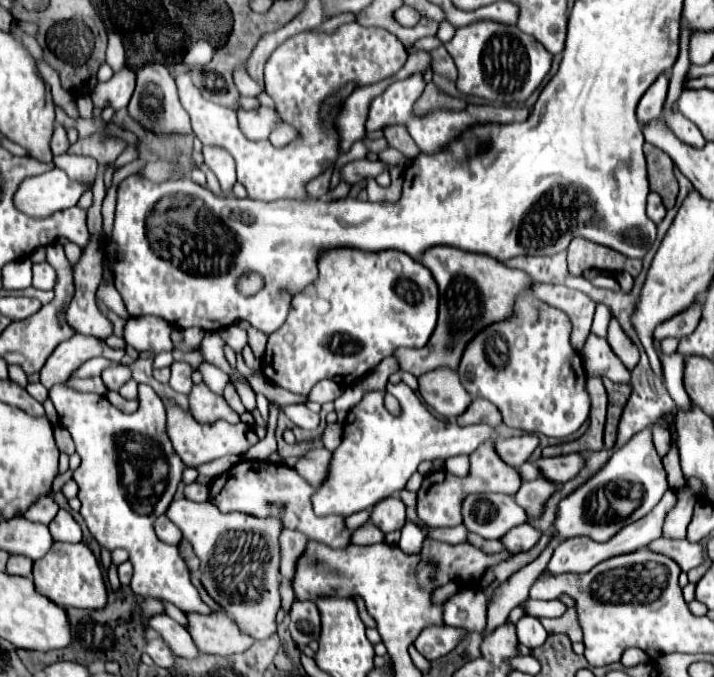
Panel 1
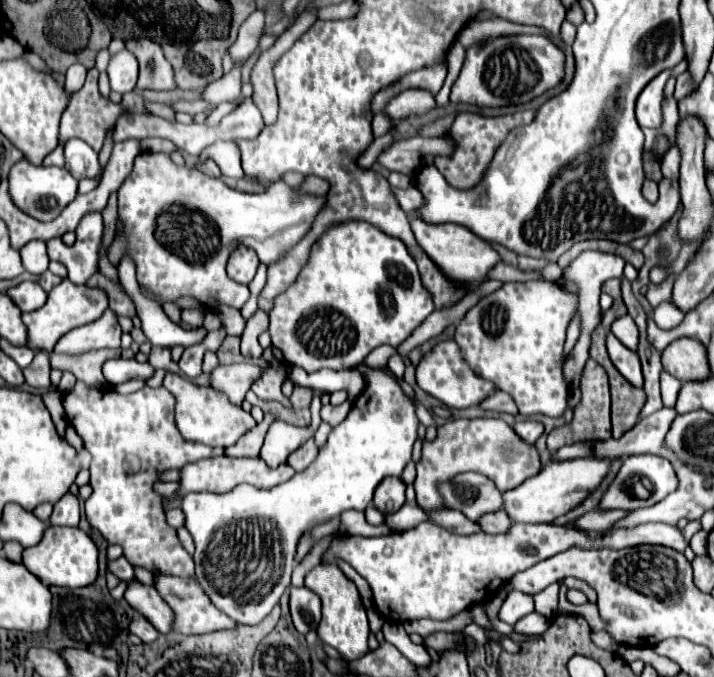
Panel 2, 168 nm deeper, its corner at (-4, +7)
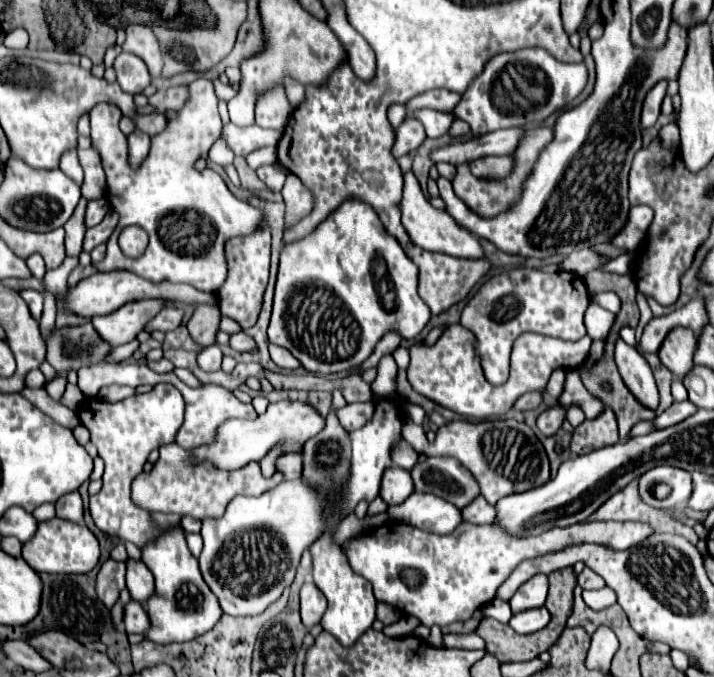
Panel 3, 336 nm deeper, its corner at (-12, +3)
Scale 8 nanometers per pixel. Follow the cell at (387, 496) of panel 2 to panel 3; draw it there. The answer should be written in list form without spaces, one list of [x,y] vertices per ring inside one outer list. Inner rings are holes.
[[[394,466],[388,468],[382,476],[382,486],[380,486],[380,496],[388,506],[402,504],[410,494],[414,492],[414,482],[410,472]]]

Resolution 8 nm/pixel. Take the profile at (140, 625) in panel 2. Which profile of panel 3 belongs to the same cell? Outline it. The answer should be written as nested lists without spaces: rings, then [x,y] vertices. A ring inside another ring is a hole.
[[[128,602],[124,606],[124,624],[126,624],[126,632],[128,634],[144,634],[150,628],[150,618],[148,612],[138,604],[138,602]]]

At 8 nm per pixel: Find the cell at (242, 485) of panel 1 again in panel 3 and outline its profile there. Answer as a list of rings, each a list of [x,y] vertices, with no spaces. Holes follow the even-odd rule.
[[[178,444],[162,446],[160,460],[154,464],[150,474],[140,474],[132,484],[132,500],[148,510],[148,512],[174,512],[180,516],[192,514],[194,518],[220,518],[228,506],[228,502],[236,494],[244,496],[260,496],[272,488],[276,488],[284,480],[282,474],[274,474],[272,478],[264,478],[262,470],[256,462],[244,466],[240,470],[220,470],[208,460],[194,460],[190,450],[180,448]]]

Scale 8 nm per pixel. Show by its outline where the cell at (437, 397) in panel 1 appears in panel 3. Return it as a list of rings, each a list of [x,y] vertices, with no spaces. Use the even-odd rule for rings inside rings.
[[[460,324],[446,328],[438,338],[438,342],[430,348],[426,348],[424,344],[414,344],[410,348],[408,380],[416,392],[434,400],[436,404],[454,410],[462,416],[486,420],[492,416],[506,414],[522,394],[544,390],[550,374],[556,368],[564,370],[578,368],[588,358],[592,340],[584,336],[578,342],[562,342],[558,338],[548,338],[540,334],[522,334],[512,350],[510,378],[502,386],[492,386],[488,380],[484,380],[480,358],[476,354],[474,344],[476,340],[470,334],[470,330],[462,328]]]

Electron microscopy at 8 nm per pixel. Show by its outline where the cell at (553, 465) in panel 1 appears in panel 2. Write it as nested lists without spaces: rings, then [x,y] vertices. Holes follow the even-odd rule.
[[[662,408],[656,414],[642,418],[634,428],[630,428],[624,434],[624,438],[618,440],[610,438],[604,442],[596,442],[592,456],[618,458],[630,454],[658,454],[668,458],[674,466],[680,466],[676,456],[668,448],[664,448],[664,436],[670,430],[674,418],[676,418],[674,408]]]

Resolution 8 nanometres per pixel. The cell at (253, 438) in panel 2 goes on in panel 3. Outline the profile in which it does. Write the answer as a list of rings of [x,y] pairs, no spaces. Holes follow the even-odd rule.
[[[276,402],[270,404],[266,414],[258,416],[256,420],[248,422],[248,420],[226,420],[216,436],[216,442],[212,442],[212,446],[200,446],[196,450],[192,450],[196,454],[196,458],[204,458],[210,460],[212,464],[216,464],[222,470],[238,470],[244,468],[250,462],[260,462],[262,456],[276,444],[284,442],[286,452],[300,452],[302,444],[312,438],[314,434],[318,434],[324,428],[324,418],[308,404],[302,402]]]

